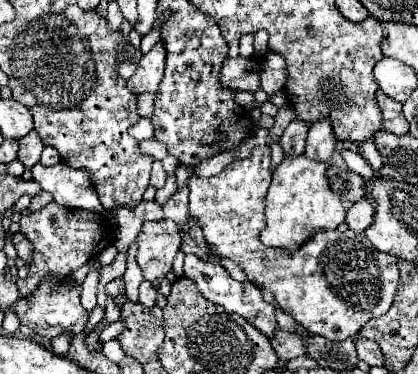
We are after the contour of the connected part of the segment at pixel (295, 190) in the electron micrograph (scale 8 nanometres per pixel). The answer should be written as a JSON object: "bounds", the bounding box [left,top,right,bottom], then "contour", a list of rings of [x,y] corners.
{"bounds":[261,155,363,251],"contour":[[[285,155],[273,171],[265,197],[267,227],[261,231],[261,241],[267,247],[295,251],[317,229],[335,229],[343,223],[347,209],[363,199],[363,195],[363,177],[347,169],[339,155],[327,161],[313,161],[305,155]]]}

